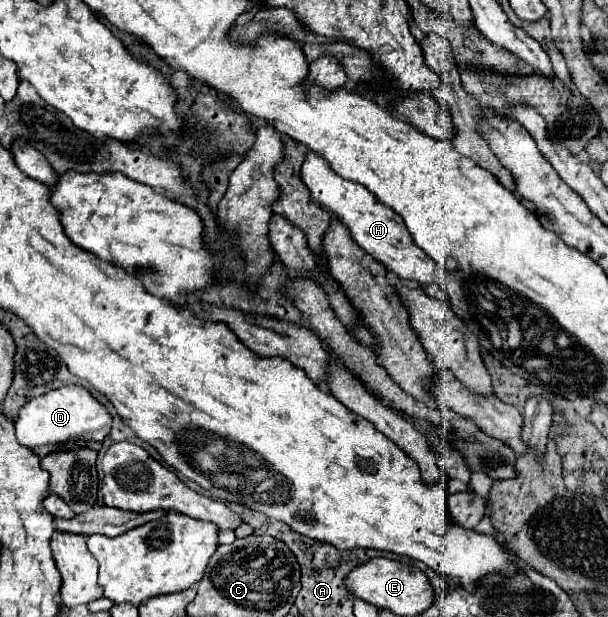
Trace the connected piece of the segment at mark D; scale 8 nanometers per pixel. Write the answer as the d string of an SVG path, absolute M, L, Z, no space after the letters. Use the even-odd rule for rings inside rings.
M62 386L30 400L16 418L18 442L26 448L62 444L72 440L104 440L110 434L112 416L84 386Z

